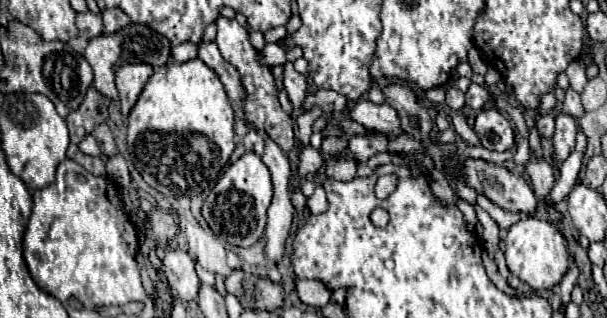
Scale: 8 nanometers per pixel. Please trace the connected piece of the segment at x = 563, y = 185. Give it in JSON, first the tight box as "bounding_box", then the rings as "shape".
{"bounding_box":[549,130,587,204],"shape":[[[583,130],[577,132],[577,146],[575,146],[575,152],[563,162],[561,166],[561,176],[559,180],[555,182],[555,188],[551,190],[551,196],[549,200],[553,204],[557,204],[561,198],[567,196],[567,192],[571,192],[571,188],[575,186],[577,178],[579,178],[579,170],[581,170],[581,158],[583,158],[583,152],[585,152],[585,146],[587,146],[587,136],[583,134]]]}

